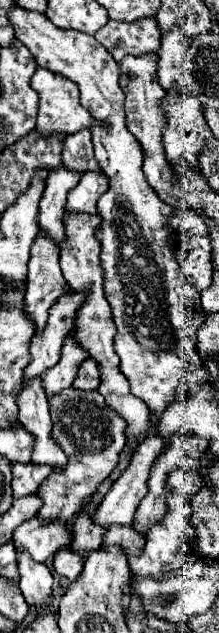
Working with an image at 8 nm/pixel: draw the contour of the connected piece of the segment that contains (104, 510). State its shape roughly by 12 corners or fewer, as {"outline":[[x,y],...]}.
{"outline":[[147,437],[95,511],[101,527],[133,525],[149,467],[163,449]]}

